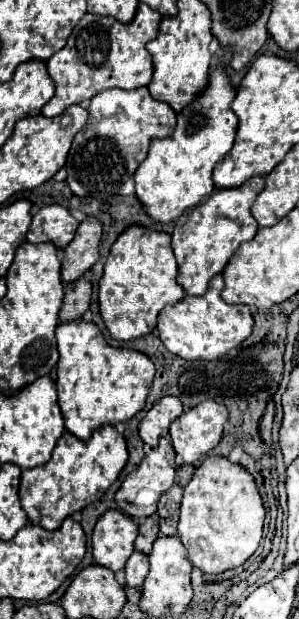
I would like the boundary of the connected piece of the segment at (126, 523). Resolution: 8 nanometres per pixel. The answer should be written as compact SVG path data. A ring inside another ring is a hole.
M108 509L96 523L92 535L94 563L112 569L114 573L124 569L128 557L134 553L134 539L138 535L138 523L118 511Z

